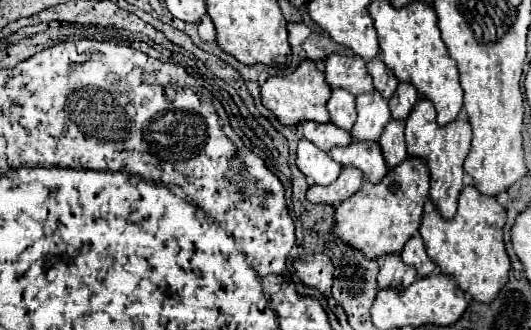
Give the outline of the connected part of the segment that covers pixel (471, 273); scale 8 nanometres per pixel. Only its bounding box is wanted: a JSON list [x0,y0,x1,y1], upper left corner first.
[419,186,511,304]

